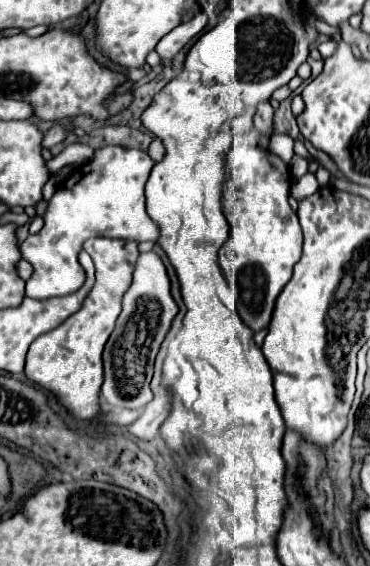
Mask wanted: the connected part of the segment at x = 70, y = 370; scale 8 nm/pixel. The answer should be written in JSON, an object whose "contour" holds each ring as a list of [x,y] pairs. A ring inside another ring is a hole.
{"contour":[[[92,237],[84,243],[84,251],[90,253],[96,265],[96,283],[84,299],[82,307],[70,315],[56,329],[40,335],[26,357],[26,377],[58,395],[64,407],[80,421],[94,421],[102,417],[98,405],[98,393],[104,379],[102,351],[114,331],[114,323],[120,315],[120,303],[126,287],[130,285],[134,263],[140,255],[136,241]]]}

